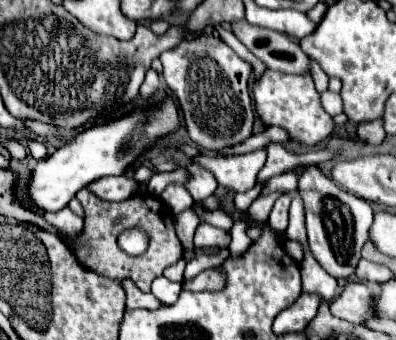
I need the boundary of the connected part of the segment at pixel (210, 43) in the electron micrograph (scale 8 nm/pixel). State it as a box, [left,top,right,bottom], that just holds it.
[160,32,254,154]

